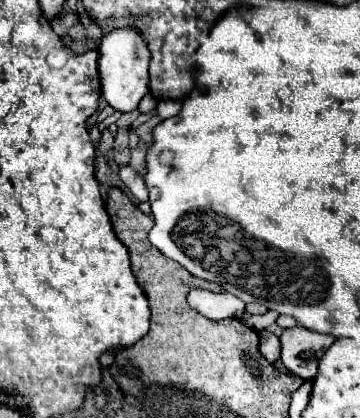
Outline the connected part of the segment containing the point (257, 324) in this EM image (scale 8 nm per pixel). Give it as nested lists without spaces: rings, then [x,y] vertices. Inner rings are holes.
[[[268,311],[266,315],[250,315],[250,313],[244,313],[244,315],[242,315],[242,323],[244,323],[246,327],[258,331],[258,333],[264,331],[268,325],[276,323],[276,319],[278,319],[278,313],[274,313],[274,311]]]

